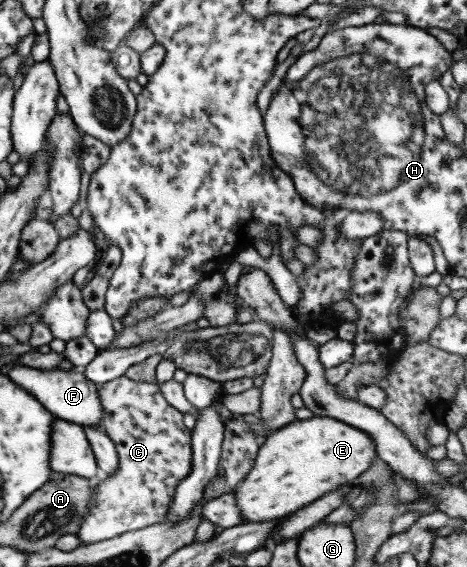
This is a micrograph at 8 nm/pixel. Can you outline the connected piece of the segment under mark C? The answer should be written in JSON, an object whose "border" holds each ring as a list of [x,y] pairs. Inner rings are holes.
{"border":[[[118,376],[98,385],[98,401],[102,407],[100,425],[108,438],[114,443],[118,453],[118,468],[114,474],[106,477],[94,486],[92,506],[86,512],[76,537],[80,544],[97,543],[121,535],[126,531],[135,531],[156,523],[161,523],[174,497],[176,485],[190,471],[192,458],[191,431],[182,422],[182,413],[163,399],[156,384],[134,382],[126,376]]]}

